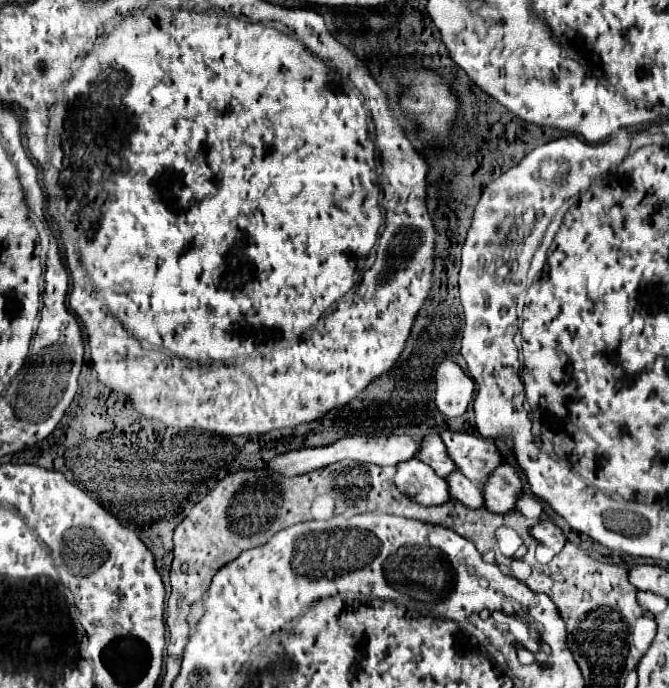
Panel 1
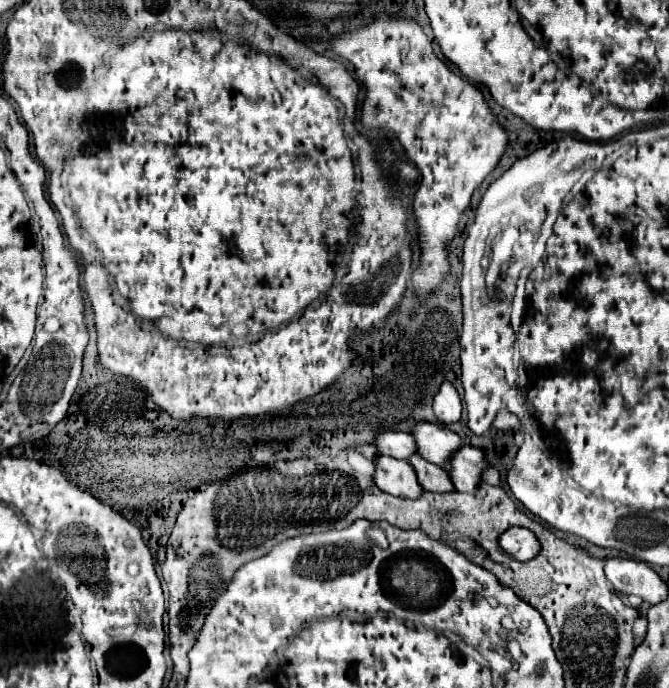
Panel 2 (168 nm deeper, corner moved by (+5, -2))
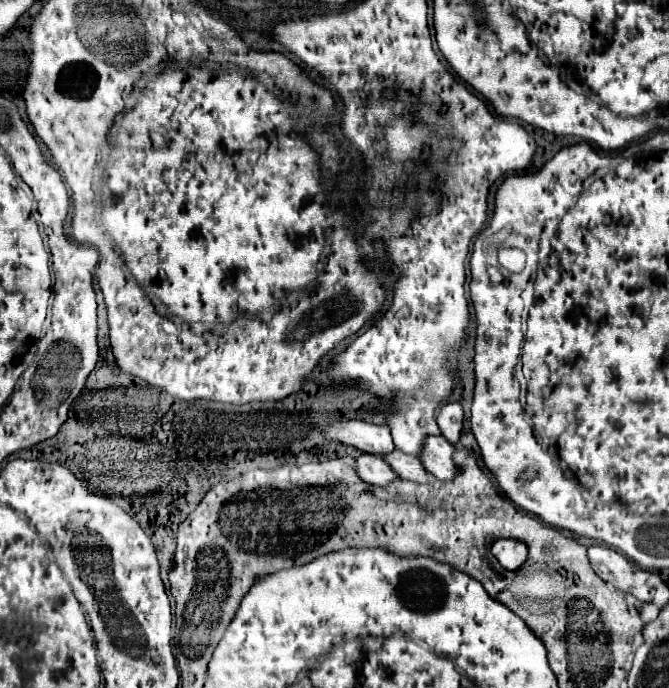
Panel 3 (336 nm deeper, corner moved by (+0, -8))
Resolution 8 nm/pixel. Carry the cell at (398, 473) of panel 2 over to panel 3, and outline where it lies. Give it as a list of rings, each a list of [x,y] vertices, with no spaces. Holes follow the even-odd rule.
[[[362,453],[356,459],[356,473],[362,481],[372,485],[386,485],[396,479],[396,473],[392,473],[392,467],[388,463],[384,463],[376,455],[366,455],[366,453]]]

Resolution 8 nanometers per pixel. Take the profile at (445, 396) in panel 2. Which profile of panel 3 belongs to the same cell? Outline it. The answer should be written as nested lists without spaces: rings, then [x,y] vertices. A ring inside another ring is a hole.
[[[446,403],[440,413],[438,413],[438,427],[442,431],[442,435],[456,445],[460,439],[460,431],[462,431],[462,405],[460,403]]]

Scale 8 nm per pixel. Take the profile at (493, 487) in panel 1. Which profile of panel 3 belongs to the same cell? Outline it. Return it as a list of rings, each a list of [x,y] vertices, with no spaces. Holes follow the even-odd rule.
[[[442,435],[438,437],[426,437],[424,447],[420,451],[420,461],[424,465],[424,469],[434,475],[436,479],[444,479],[448,481],[450,477],[454,477],[458,473],[456,463],[452,461],[452,453],[456,451],[454,445],[450,445],[448,441],[444,441]]]

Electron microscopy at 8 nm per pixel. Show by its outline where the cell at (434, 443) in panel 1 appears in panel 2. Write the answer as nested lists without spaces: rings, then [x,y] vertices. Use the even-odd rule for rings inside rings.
[[[385,431],[375,439],[375,445],[379,447],[381,455],[389,455],[395,459],[407,461],[411,455],[419,453],[419,447],[415,443],[415,437],[411,433],[401,431]]]

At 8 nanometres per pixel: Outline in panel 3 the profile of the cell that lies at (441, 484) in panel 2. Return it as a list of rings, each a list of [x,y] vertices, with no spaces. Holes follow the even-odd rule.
[[[394,449],[392,453],[384,453],[382,459],[396,471],[396,475],[400,479],[410,479],[410,481],[418,481],[418,483],[426,483],[430,479],[426,469],[422,469],[420,461],[414,455],[406,455],[406,453]]]

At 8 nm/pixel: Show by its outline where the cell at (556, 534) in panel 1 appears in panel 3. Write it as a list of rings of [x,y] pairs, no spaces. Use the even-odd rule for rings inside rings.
[[[496,539],[490,547],[490,553],[506,567],[506,569],[518,569],[524,563],[524,557],[528,553],[526,545],[516,539]]]

